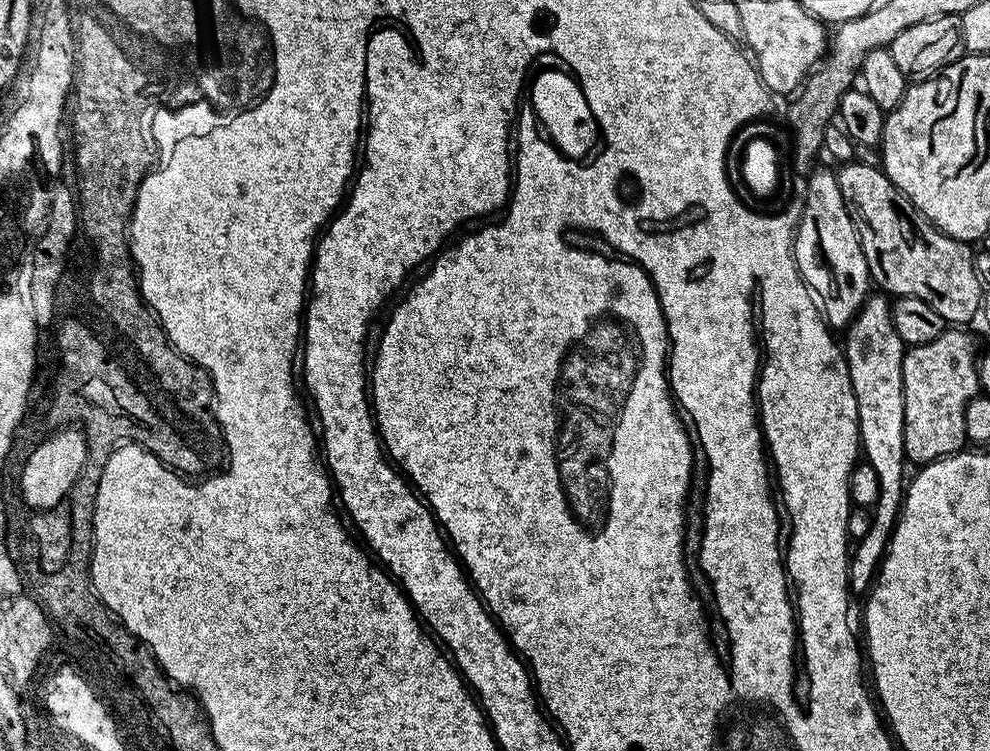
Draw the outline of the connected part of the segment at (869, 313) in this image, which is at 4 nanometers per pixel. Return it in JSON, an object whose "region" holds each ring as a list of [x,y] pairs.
{"region":[[[869,295],[846,330],[848,338],[844,341],[844,353],[851,388],[855,393],[879,391],[882,394],[901,394],[904,390],[902,366],[906,346],[894,329],[891,301],[885,295],[879,295]]]}

